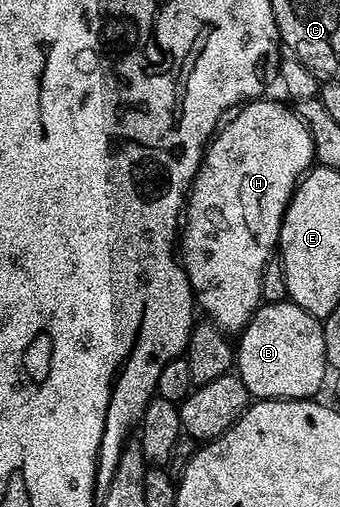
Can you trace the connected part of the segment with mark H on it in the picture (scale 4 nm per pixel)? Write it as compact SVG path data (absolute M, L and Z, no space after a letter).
M253 100L241 105L219 127L218 133L206 147L200 171L186 199L186 221L182 226L182 265L199 309L201 306L213 324L225 332L243 330L261 306L262 276L266 264L273 261L280 245L284 213L292 194L304 175L312 169L316 157L308 126L300 119L299 113L293 107L291 110L280 102L268 101Z

